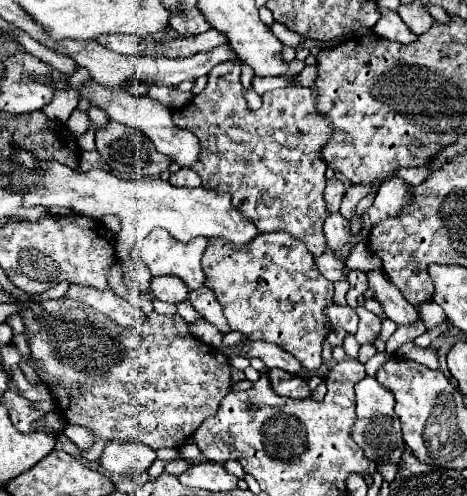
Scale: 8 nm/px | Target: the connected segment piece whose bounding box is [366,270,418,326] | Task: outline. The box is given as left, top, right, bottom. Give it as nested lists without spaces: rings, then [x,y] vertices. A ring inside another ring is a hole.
[[[370,270],[366,272],[368,276],[368,286],[374,292],[374,300],[382,304],[382,312],[388,320],[400,324],[410,324],[418,318],[416,308],[406,302],[402,292],[392,284],[392,280],[382,272],[382,270]]]

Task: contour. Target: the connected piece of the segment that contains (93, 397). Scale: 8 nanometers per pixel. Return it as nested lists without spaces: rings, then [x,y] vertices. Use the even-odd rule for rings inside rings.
[[[70,298],[46,300],[20,314],[24,318],[24,334],[30,340],[32,356],[42,364],[42,382],[46,382],[54,392],[62,416],[68,422],[88,426],[96,436],[94,446],[80,452],[90,462],[100,460],[102,448],[110,440],[144,442],[152,450],[180,448],[208,416],[216,415],[222,399],[230,390],[228,358],[218,348],[192,336],[186,320],[178,314],[162,316],[152,312],[140,332],[138,328],[120,328],[100,312]]]

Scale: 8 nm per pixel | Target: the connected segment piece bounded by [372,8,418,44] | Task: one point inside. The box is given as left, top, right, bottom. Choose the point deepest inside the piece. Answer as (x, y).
(390, 26)

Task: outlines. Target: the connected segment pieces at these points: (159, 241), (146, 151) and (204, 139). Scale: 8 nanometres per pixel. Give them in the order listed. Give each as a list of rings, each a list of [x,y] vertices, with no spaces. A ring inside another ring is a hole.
[[[156,228],[156,230],[152,230],[144,238],[144,242],[142,242],[140,250],[138,250],[138,260],[144,262],[150,268],[152,276],[172,274],[172,276],[182,278],[190,290],[198,290],[206,282],[206,274],[202,272],[202,256],[204,256],[206,246],[208,246],[208,240],[206,238],[196,238],[190,244],[182,244],[182,242],[174,240],[166,230]]]
[[[108,120],[104,128],[98,128],[96,132],[96,150],[100,156],[108,162],[108,166],[120,174],[130,174],[132,178],[142,176],[158,176],[160,172],[168,170],[170,158],[162,156],[154,144],[150,144],[148,136],[142,136],[142,132],[136,132],[134,128],[126,128],[124,124],[118,124],[114,120]]]
[[[222,62],[218,66],[214,66],[208,74],[208,84],[206,88],[194,96],[194,100],[190,104],[186,104],[184,108],[180,108],[178,112],[172,114],[174,118],[174,124],[180,126],[180,128],[188,128],[190,132],[194,132],[202,144],[202,152],[200,152],[200,162],[192,166],[192,170],[202,178],[202,186],[204,188],[214,188],[218,192],[230,192],[232,194],[232,202],[234,206],[260,230],[260,232],[288,232],[290,236],[302,240],[308,250],[314,254],[314,256],[322,256],[322,252],[326,250],[326,238],[324,238],[323,224],[324,218],[326,218],[326,202],[324,200],[324,188],[326,188],[326,178],[324,178],[324,172],[326,172],[326,162],[318,156],[318,152],[322,152],[322,144],[326,144],[332,128],[330,128],[330,118],[318,114],[318,92],[314,92],[314,86],[288,86],[288,88],[282,88],[282,90],[272,90],[272,92],[266,92],[264,94],[264,104],[260,110],[252,112],[248,110],[246,106],[246,100],[244,100],[244,88],[240,84],[240,66],[234,64],[234,62]]]

